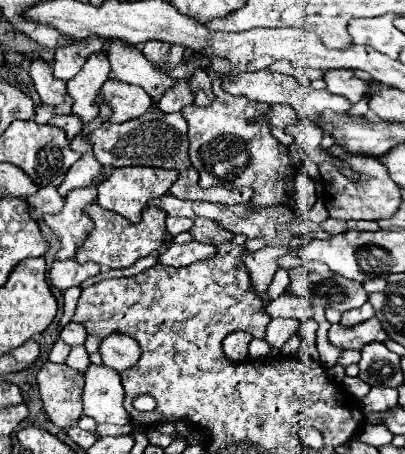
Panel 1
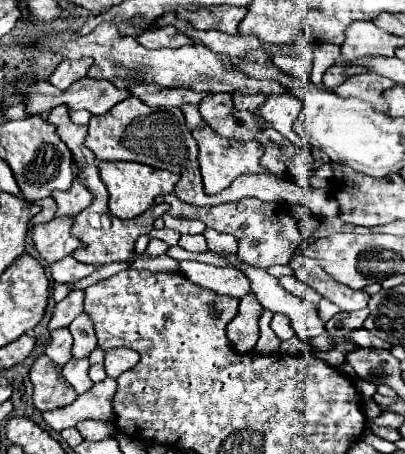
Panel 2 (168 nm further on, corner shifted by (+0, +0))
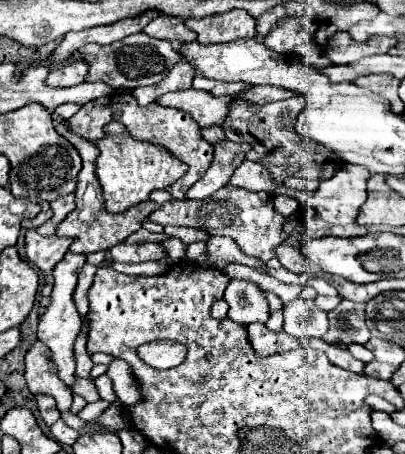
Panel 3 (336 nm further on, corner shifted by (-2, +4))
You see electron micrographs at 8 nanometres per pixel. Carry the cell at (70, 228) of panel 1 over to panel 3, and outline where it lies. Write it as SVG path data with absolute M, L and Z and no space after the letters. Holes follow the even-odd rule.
M28 230L26 232L28 262L40 268L44 274L50 274L58 260L68 252L70 244L72 244L70 238L60 238L56 234L40 236L36 230Z

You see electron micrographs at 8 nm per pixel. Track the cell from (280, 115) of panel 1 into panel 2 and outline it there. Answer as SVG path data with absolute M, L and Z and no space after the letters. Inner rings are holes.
M232 92L234 104L238 104L238 108L242 110L250 110L250 112L258 112L258 106L264 102L264 94L240 94L240 92Z

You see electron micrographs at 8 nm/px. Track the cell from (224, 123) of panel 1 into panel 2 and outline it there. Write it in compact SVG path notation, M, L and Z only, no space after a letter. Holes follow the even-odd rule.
M206 126L202 130L194 130L192 136L200 146L198 162L200 162L200 170L204 176L204 192L206 194L222 192L242 172L266 172L266 168L262 168L258 164L258 160L262 156L262 144L258 144L256 140L246 142L246 144L242 144L238 140L222 140L220 136L214 136L214 132L210 132L210 126Z

